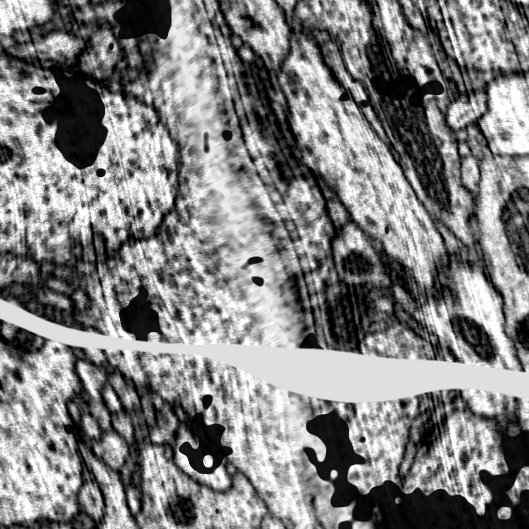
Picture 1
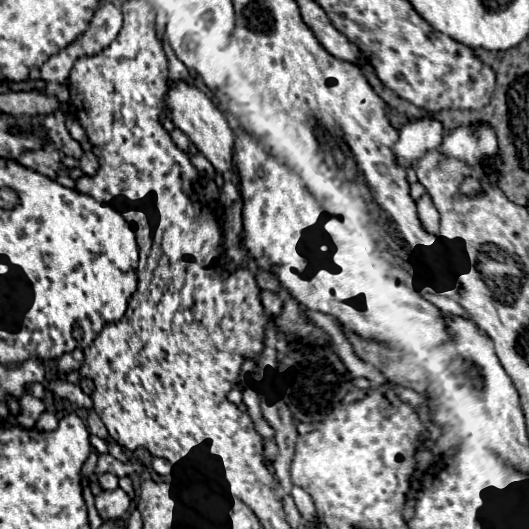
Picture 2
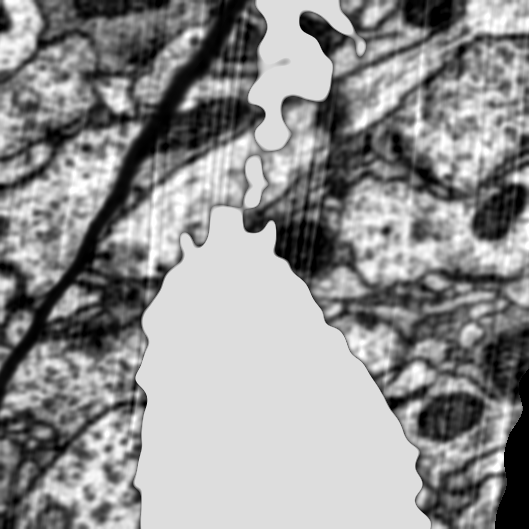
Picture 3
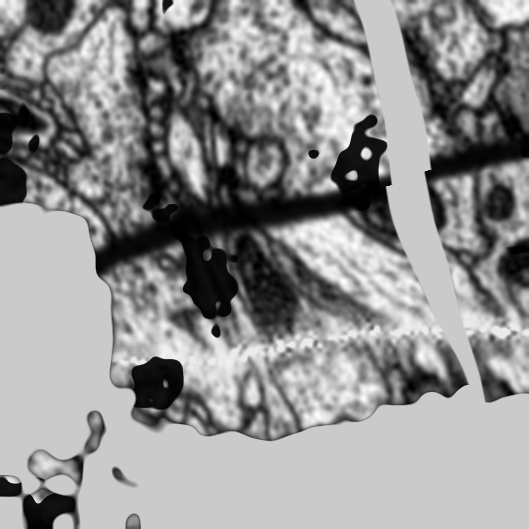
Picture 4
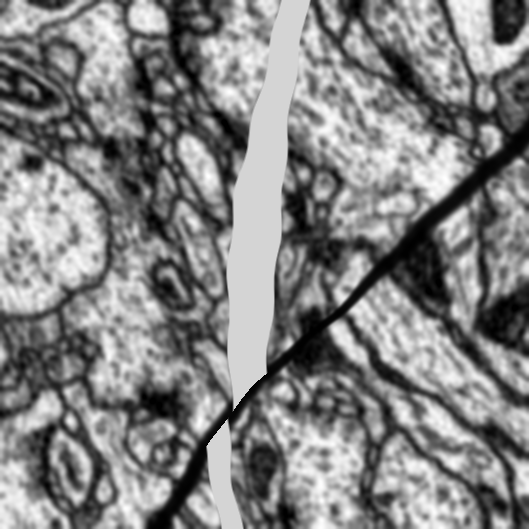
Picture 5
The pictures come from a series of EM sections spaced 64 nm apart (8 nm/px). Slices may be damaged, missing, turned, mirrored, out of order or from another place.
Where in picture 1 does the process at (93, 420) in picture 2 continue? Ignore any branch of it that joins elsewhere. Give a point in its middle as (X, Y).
(96, 355)

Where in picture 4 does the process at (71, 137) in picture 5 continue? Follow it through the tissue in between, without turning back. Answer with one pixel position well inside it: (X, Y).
(68, 150)

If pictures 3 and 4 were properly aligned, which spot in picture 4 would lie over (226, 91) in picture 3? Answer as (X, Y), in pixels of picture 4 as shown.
(445, 201)

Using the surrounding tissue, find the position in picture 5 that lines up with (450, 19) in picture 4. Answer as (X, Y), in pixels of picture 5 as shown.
(439, 60)

